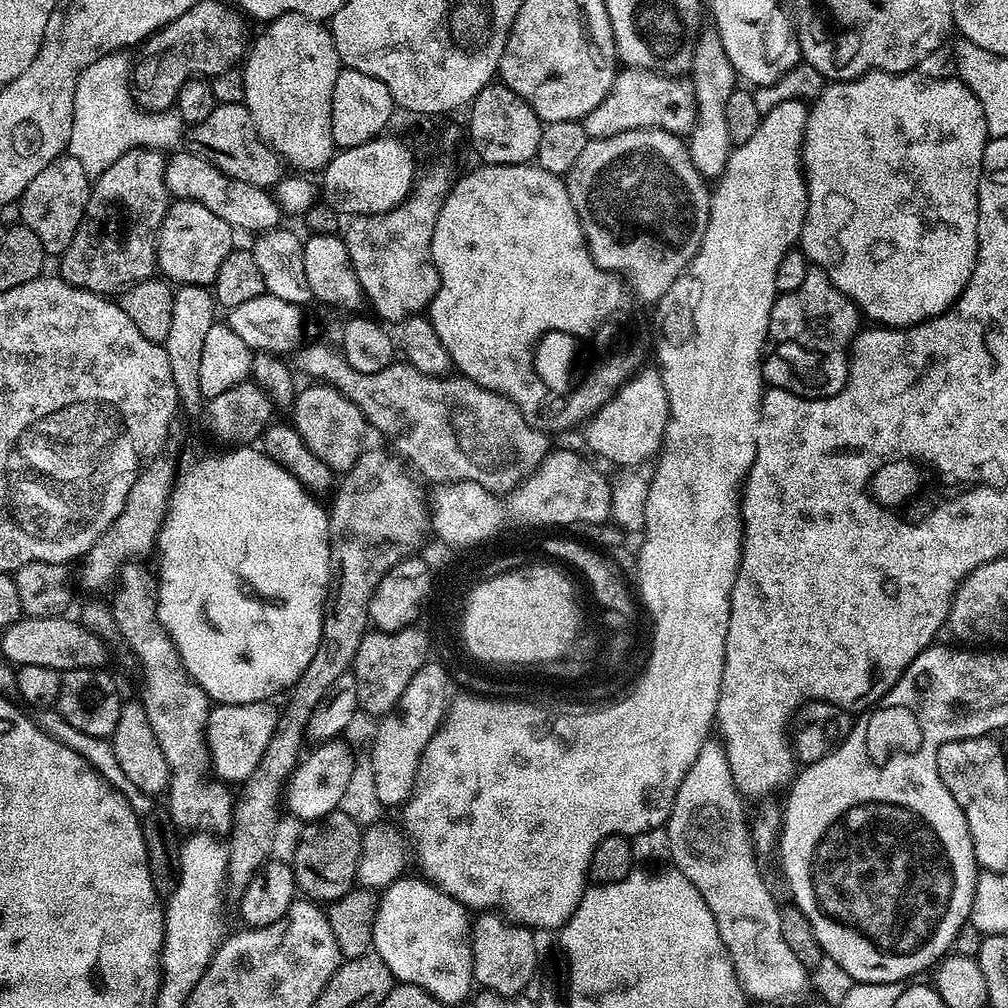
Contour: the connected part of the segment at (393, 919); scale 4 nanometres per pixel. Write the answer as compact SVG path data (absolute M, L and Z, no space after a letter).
M423 878L408 879L398 879L389 888L379 893L380 905L374 918L374 938L372 939L375 955L380 956L382 962L386 962L386 966L399 983L418 986L434 998L441 1000L445 1006L460 1004L464 999L467 1001L474 992L472 925L469 909Z

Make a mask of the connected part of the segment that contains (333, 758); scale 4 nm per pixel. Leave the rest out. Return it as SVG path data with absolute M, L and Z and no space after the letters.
M343 739L325 740L317 743L312 753L305 755L296 765L286 785L286 808L300 822L321 820L323 816L337 811L356 776L356 756L343 744Z

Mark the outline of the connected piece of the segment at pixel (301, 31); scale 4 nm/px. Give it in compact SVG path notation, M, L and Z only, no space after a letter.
M288 12L284 16L279 16L277 20L267 21L263 25L264 28L260 32L260 37L251 41L250 47L246 53L246 59L242 64L242 71L244 74L244 81L246 82L246 94L244 95L244 104L250 110L252 121L256 127L256 132L261 140L280 157L281 161L293 164L293 169L303 170L305 173L312 174L317 170L323 170L328 161L334 155L334 145L332 142L332 95L334 94L334 78L338 78L340 69L342 67L340 59L338 58L338 50L332 41L332 33L321 21L311 20L297 12Z

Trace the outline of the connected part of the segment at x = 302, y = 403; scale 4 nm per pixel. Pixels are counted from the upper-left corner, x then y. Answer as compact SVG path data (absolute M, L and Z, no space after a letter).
M323 382L309 383L309 388L301 387L296 394L296 401L290 409L290 423L298 430L302 442L330 466L333 474L349 472L359 458L364 444L364 428L366 421L362 410L350 402L338 389Z

